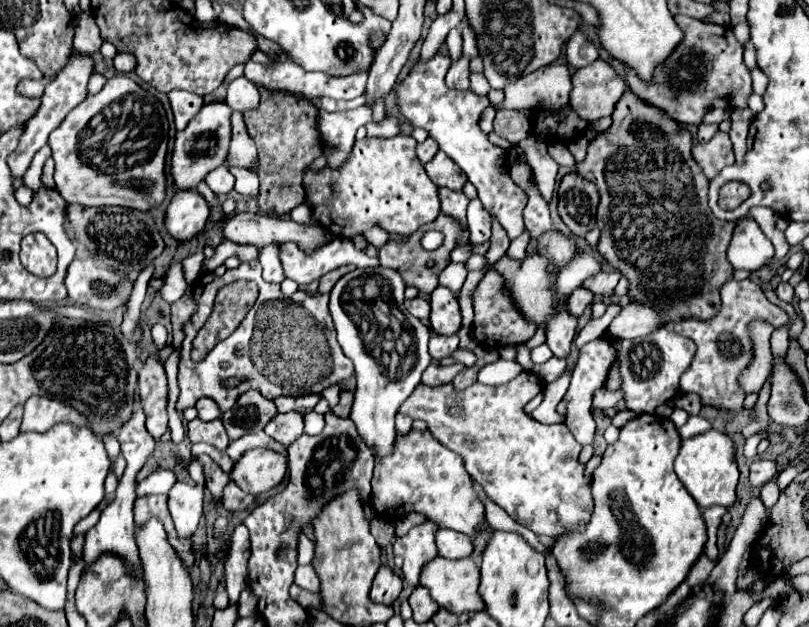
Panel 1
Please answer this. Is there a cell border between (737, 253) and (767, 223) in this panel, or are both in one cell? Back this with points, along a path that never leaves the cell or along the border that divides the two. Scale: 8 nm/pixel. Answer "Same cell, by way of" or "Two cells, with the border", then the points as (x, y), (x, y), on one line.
Two cells, with the border (747, 216), (752, 217), (752, 219), (758, 222), (764, 235), (773, 243), (775, 253), (767, 262), (767, 265)

